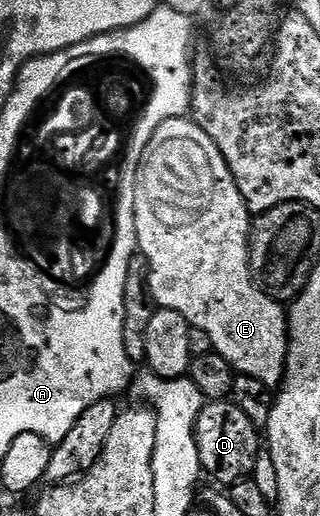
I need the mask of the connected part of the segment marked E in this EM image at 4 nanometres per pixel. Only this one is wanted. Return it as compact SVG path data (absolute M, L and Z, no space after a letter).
M212 165L212 169L222 169L222 171L212 175L212 179L222 179L222 181L214 183L214 187L218 187L218 191L216 191L216 197L212 199L212 205L210 205L208 213L202 217L202 221L198 221L194 225L188 225L188 227L164 227L168 231L168 241L166 241L168 251L148 251L144 254L148 262L150 299L157 308L174 309L174 313L182 313L182 317L186 317L189 325L202 329L213 341L213 351L218 352L222 357L226 357L226 361L230 361L230 365L237 373L258 377L258 381L262 381L267 387L275 388L284 382L284 366L288 356L288 316L285 308L276 300L271 299L267 290L261 289L252 277L252 267L248 264L248 236L252 230L252 219L246 201L242 201L242 193L238 193L238 185L234 181L230 169L228 167L216 167L216 165Z

